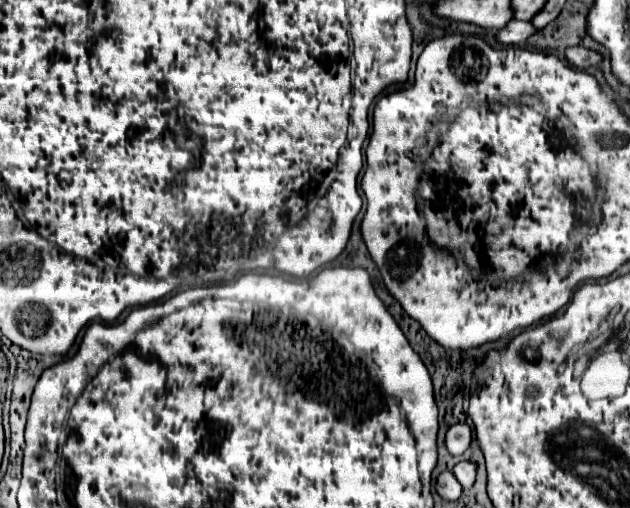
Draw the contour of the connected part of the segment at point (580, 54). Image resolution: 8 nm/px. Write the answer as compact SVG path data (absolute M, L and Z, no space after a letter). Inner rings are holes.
M566 48L566 52L564 52L564 58L572 64L572 66L576 66L576 68L590 68L592 64L596 64L596 62L600 62L600 54L598 52L592 52L592 50L586 50L586 48Z

